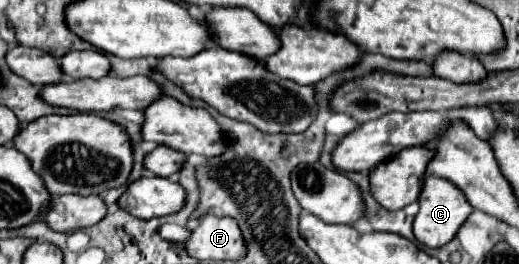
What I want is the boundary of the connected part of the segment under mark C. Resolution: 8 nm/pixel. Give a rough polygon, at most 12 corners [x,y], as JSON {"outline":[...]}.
{"outline":[[424,177],[414,237],[442,247],[474,211],[454,183]]}

